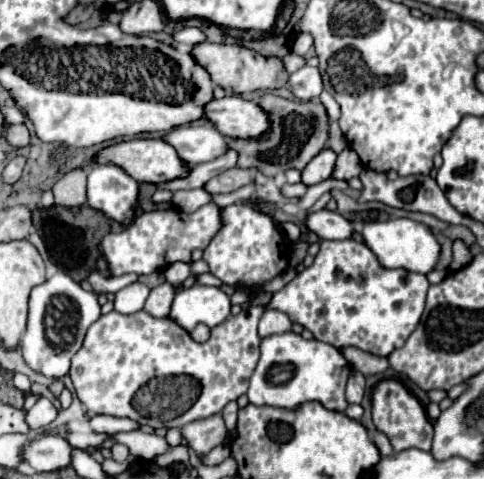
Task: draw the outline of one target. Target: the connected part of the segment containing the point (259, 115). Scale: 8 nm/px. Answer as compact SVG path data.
M238 95L214 99L206 105L206 117L230 139L262 141L270 131L270 115L258 103L246 101Z

